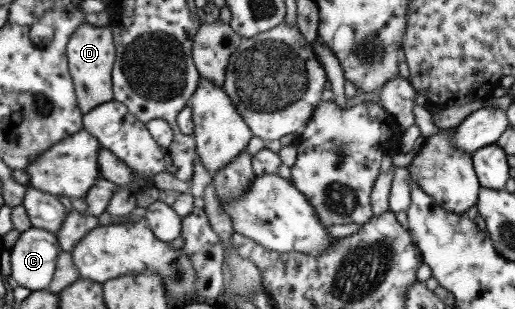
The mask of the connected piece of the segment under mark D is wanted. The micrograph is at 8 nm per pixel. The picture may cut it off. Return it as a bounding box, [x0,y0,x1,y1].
[65,22,115,114]

